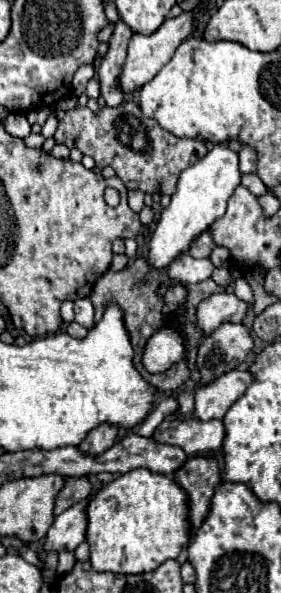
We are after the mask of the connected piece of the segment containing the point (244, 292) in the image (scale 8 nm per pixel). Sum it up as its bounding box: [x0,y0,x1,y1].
[234,278,254,302]

